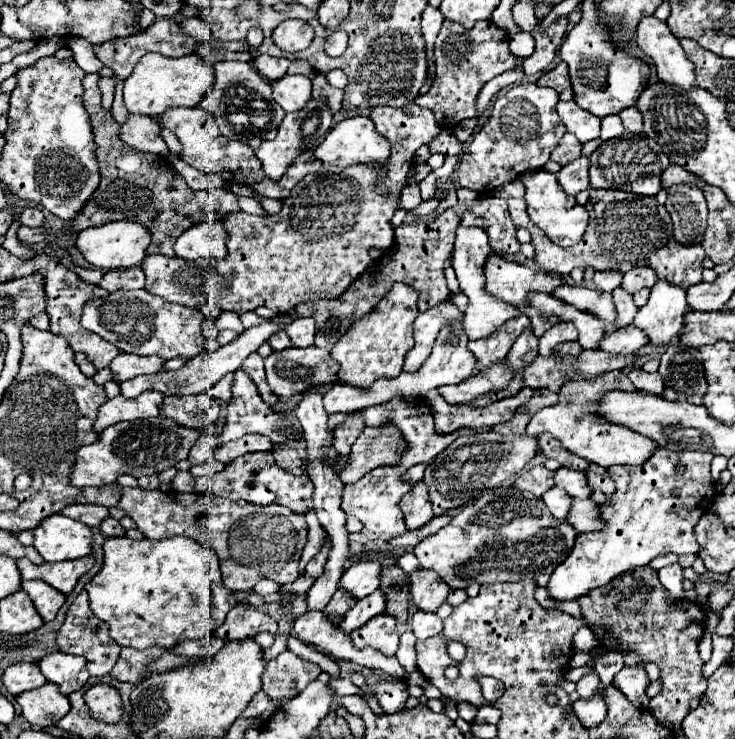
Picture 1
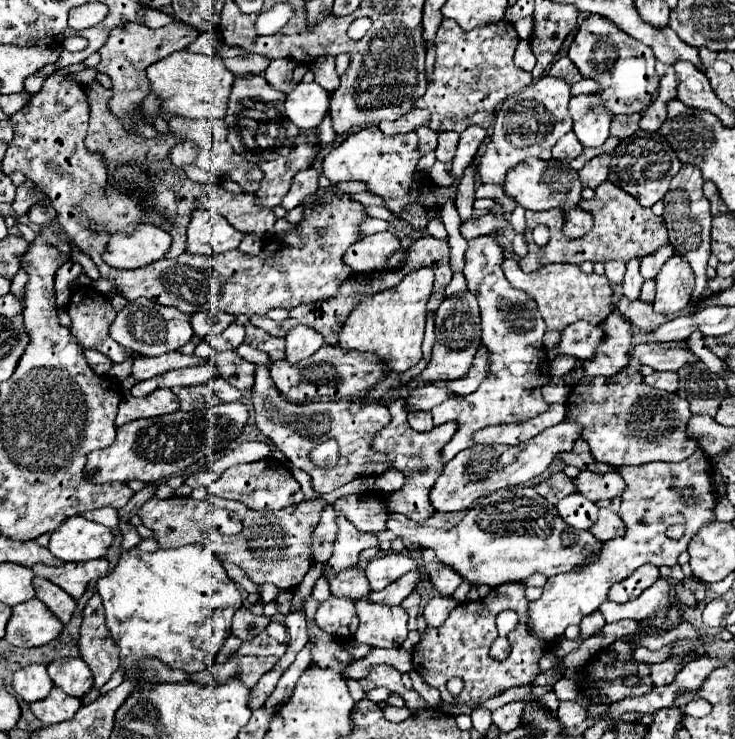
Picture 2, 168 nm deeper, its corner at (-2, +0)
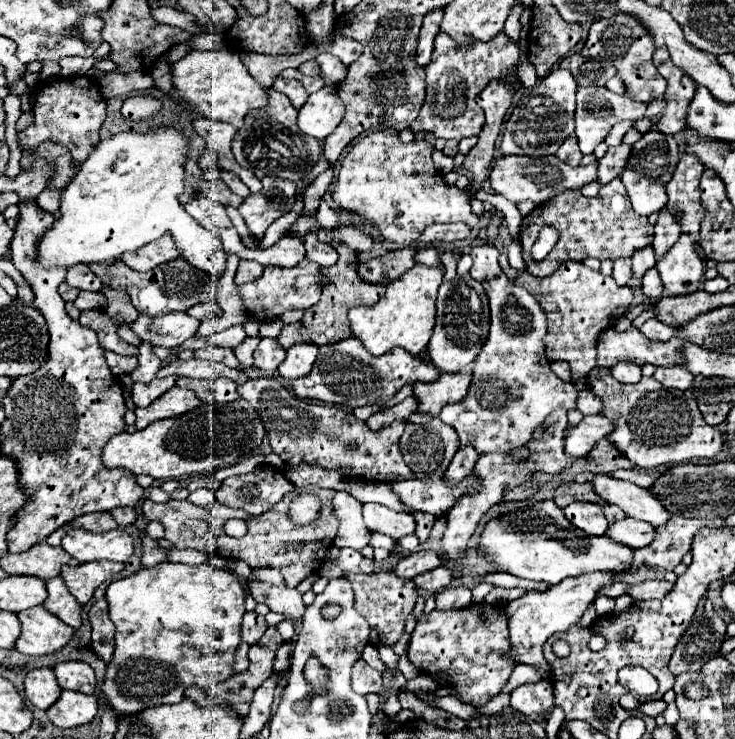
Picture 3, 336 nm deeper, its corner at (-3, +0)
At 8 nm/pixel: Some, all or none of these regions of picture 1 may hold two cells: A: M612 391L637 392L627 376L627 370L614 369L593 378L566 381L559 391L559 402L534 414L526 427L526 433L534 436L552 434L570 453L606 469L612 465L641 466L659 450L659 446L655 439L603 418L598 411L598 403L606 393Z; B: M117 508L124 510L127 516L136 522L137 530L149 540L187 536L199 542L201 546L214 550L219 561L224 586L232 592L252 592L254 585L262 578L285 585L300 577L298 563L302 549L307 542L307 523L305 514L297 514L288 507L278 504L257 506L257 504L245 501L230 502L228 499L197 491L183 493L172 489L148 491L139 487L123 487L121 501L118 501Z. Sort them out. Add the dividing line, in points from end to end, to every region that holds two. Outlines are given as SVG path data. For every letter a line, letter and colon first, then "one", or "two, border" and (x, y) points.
A: one
B: one

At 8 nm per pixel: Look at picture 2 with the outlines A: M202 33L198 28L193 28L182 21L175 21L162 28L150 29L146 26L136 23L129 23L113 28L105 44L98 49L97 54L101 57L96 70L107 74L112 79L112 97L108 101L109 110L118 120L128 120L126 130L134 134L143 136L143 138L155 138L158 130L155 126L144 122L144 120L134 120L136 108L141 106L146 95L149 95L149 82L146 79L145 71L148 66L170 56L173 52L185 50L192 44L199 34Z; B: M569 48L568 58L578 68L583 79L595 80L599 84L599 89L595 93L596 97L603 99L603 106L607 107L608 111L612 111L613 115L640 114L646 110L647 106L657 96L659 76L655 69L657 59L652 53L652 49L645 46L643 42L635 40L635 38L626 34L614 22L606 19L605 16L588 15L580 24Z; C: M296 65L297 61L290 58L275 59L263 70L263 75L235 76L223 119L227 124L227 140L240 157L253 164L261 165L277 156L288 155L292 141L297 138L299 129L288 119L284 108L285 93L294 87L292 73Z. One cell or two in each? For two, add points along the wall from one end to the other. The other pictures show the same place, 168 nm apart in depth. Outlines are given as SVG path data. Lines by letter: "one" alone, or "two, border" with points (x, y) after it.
A: one
B: one
C: two, border (263, 75), (274, 88), (284, 93)

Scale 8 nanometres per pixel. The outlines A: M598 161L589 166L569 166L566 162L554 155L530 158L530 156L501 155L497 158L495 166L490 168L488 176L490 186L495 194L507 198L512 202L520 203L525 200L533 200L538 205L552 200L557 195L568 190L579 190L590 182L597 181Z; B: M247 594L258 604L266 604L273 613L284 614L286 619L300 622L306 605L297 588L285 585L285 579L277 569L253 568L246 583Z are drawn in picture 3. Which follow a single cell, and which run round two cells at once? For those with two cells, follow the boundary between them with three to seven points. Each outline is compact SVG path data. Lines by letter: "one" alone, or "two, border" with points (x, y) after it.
A: one
B: one

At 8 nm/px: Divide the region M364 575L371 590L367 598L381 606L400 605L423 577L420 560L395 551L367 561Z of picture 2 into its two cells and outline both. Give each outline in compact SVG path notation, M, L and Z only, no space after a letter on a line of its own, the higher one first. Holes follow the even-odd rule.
M392 551L386 556L367 561L364 566L364 575L368 579L371 592L376 592L383 590L403 574L417 570L420 570L420 560Z
M422 570L407 572L395 582L385 586L383 590L371 592L367 598L371 603L380 603L381 606L398 606L415 590L422 577Z

